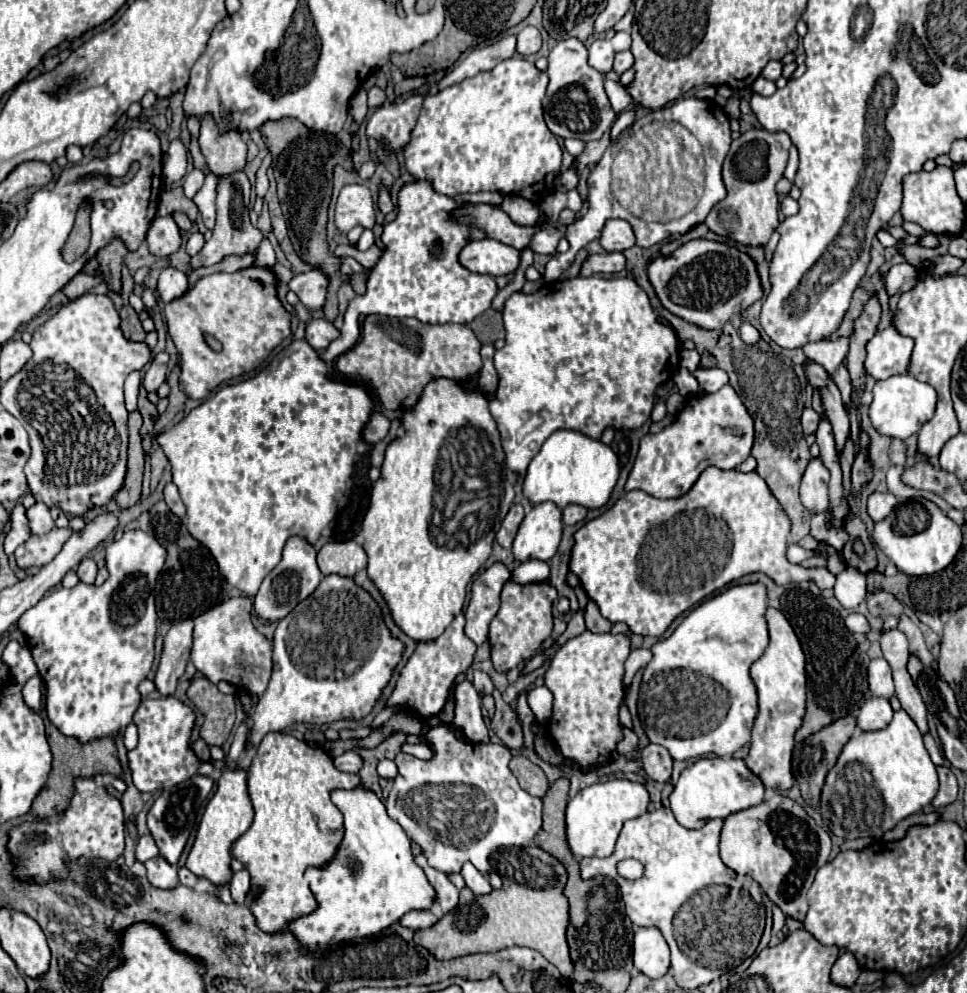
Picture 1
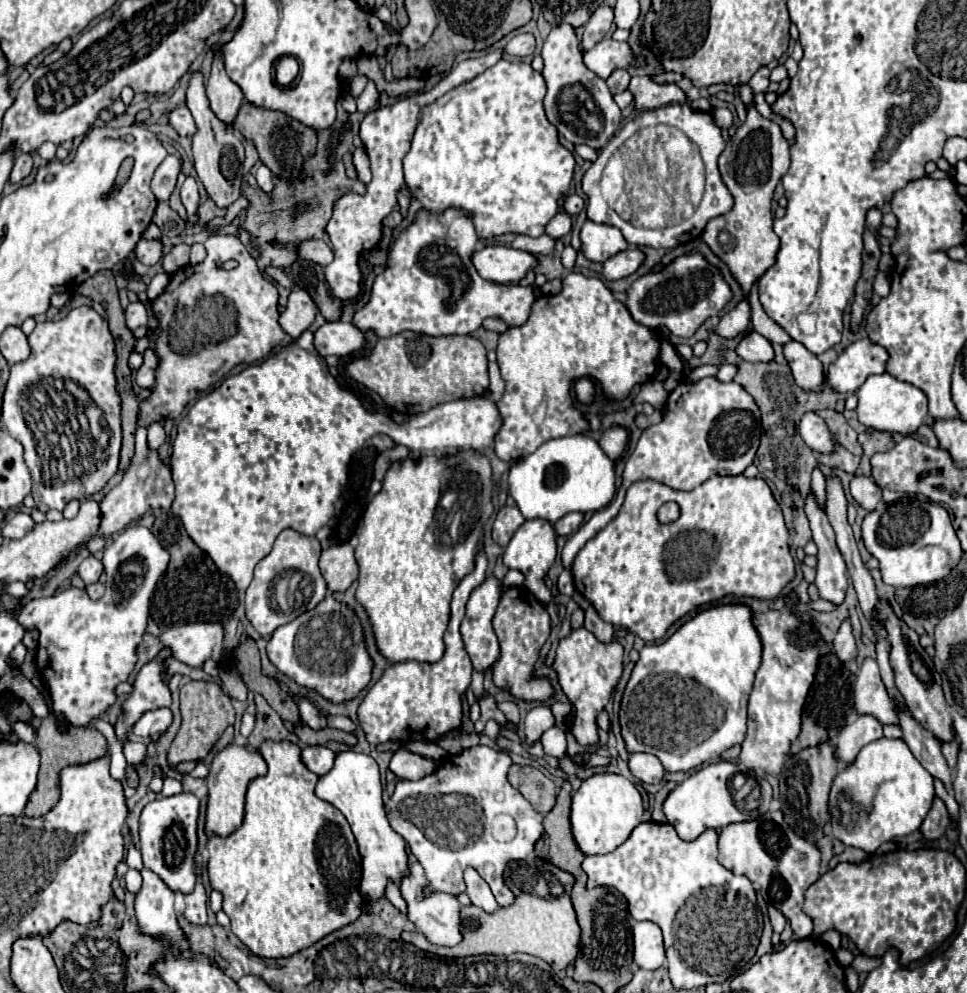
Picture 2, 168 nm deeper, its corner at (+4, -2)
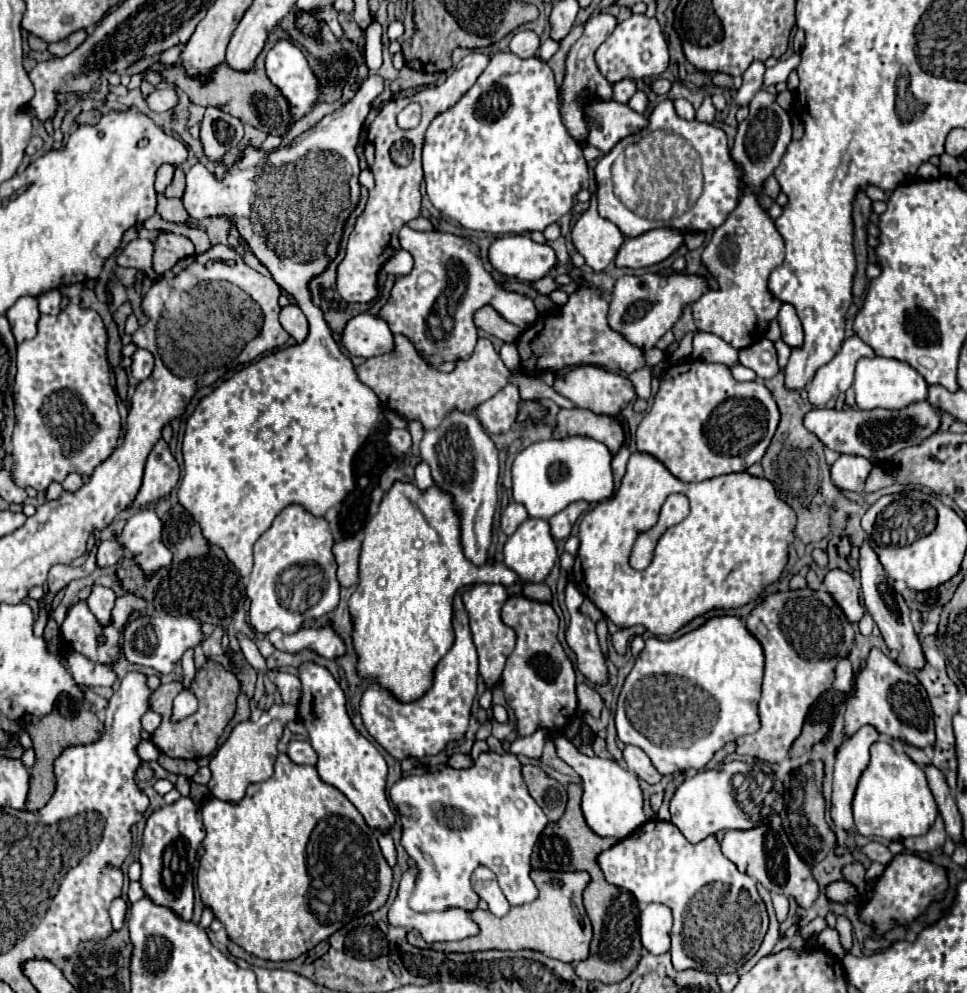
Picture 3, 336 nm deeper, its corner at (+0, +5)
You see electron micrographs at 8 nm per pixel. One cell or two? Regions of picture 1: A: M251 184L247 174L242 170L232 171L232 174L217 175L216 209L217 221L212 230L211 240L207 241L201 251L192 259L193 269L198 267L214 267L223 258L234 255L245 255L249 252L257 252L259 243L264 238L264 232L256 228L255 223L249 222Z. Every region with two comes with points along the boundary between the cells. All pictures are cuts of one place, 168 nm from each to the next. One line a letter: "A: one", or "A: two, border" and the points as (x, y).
A: one

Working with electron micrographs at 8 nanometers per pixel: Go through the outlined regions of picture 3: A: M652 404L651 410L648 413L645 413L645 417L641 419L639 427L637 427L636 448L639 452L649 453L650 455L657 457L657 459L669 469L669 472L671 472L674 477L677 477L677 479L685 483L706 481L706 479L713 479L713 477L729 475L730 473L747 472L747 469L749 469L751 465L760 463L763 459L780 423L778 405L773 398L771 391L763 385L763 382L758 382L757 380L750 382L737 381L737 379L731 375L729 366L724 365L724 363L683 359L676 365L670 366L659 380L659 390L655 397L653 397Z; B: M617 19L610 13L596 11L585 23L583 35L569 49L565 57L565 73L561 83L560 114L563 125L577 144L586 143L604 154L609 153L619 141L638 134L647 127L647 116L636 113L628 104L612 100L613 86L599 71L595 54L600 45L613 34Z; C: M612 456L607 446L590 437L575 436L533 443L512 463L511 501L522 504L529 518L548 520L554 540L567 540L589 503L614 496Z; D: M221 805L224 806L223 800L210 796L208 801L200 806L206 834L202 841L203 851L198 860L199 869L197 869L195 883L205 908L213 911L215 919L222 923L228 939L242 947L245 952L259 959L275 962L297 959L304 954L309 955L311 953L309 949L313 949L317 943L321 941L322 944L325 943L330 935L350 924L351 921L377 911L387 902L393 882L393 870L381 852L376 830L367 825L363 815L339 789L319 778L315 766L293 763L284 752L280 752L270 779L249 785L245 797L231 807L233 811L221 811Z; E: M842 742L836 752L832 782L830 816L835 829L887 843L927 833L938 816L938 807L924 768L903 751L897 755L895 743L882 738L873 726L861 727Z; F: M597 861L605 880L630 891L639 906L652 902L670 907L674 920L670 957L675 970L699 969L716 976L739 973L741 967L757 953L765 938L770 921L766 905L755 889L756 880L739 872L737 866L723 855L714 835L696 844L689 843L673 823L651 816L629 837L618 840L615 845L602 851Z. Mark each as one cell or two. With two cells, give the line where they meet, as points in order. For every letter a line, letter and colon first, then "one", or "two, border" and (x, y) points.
A: one
B: two, border (611, 100), (600, 100), (589, 91), (580, 98), (587, 127), (586, 142)
C: two, border (589, 502), (586, 500), (571, 502), (548, 520)
D: one
E: two, border (882, 738), (869, 748), (868, 764), (860, 774), (852, 797), (851, 809), (855, 832)
F: one

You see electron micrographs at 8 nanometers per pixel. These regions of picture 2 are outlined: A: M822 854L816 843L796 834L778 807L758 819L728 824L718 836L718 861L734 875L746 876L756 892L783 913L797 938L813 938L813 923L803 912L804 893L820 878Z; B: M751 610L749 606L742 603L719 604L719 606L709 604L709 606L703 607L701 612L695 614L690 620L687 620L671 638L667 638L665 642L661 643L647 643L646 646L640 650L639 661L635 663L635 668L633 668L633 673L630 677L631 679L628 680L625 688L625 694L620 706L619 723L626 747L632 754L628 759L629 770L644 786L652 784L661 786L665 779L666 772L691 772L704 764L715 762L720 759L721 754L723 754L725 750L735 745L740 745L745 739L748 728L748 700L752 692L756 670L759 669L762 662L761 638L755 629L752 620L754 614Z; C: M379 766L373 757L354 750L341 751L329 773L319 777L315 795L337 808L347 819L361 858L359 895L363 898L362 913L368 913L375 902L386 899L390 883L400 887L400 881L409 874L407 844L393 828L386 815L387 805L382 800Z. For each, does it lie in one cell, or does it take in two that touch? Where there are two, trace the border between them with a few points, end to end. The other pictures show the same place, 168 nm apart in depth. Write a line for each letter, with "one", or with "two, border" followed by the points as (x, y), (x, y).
A: one
B: two, border (631, 753), (645, 751), (653, 754), (666, 771)
C: one

